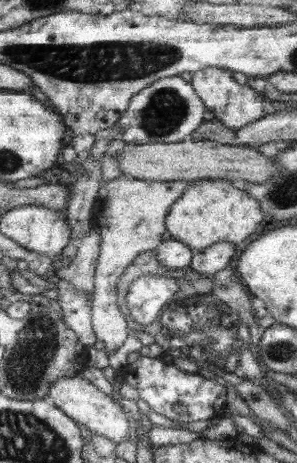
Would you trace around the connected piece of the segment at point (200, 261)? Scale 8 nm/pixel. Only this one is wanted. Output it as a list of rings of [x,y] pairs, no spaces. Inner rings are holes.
[[[221,242],[206,250],[196,250],[191,268],[199,273],[199,275],[212,276],[222,271],[234,261],[234,257],[240,254],[239,246],[232,243]]]

